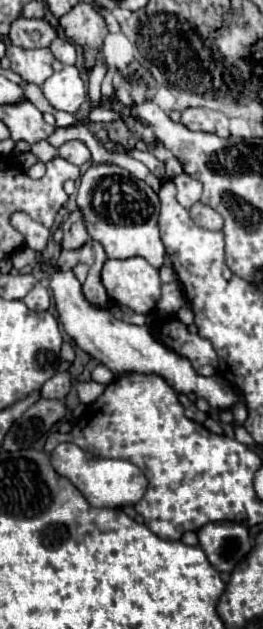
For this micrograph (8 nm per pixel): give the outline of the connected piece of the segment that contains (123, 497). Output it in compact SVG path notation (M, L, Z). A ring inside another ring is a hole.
M61 443L61 445L57 445L53 449L53 453L51 453L51 465L55 467L55 471L59 475L67 477L83 493L83 497L93 507L125 507L125 505L135 505L145 495L145 489L147 489L145 475L131 461L125 461L125 459L91 459L91 461L87 461L83 457L83 451L77 445L73 445L73 443Z

